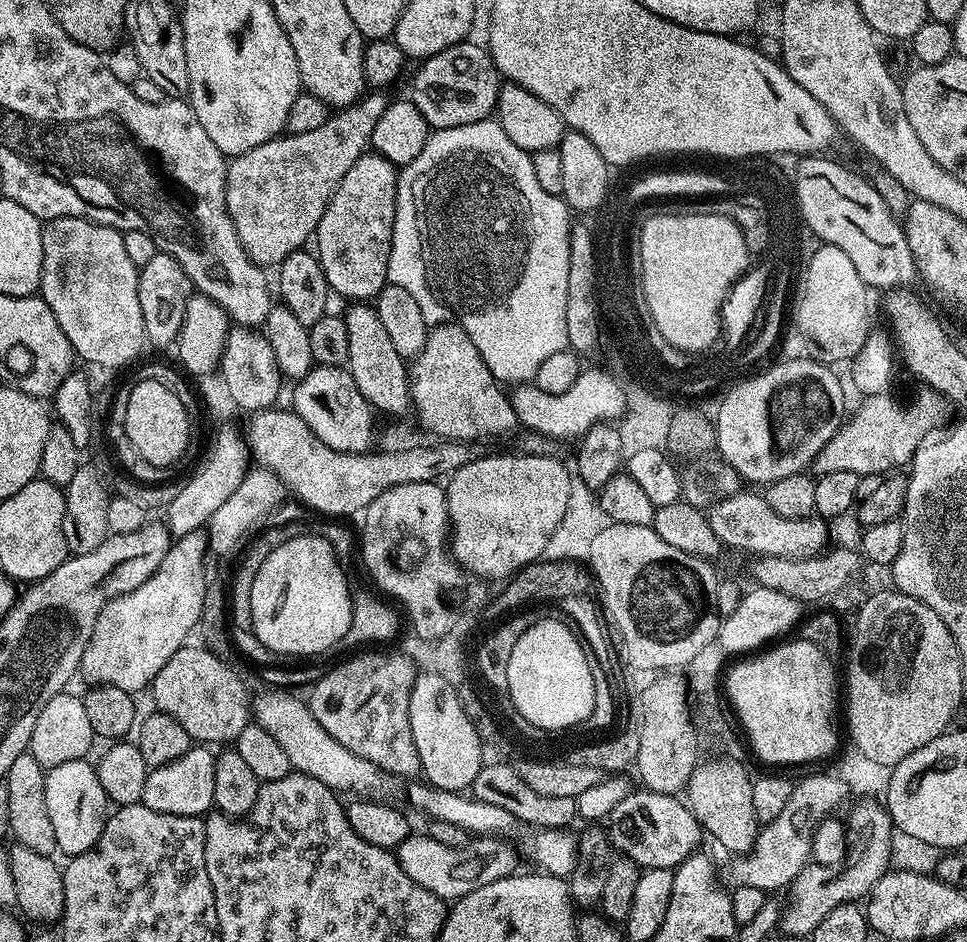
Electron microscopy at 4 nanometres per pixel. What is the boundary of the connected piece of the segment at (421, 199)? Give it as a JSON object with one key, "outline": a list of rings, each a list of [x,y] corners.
{"outline":[[[489,118],[486,120],[479,120],[478,122],[470,122],[466,126],[454,126],[453,128],[437,128],[429,135],[426,146],[422,146],[421,152],[418,153],[418,158],[414,158],[414,162],[403,165],[399,169],[398,179],[396,182],[396,213],[394,214],[394,230],[392,231],[392,245],[390,246],[390,262],[388,263],[388,283],[394,286],[402,286],[407,290],[411,297],[418,302],[418,307],[422,310],[422,314],[425,316],[425,322],[428,326],[435,326],[437,324],[451,324],[453,321],[459,324],[460,329],[470,338],[470,342],[474,342],[474,346],[478,346],[478,354],[482,354],[482,362],[486,362],[486,366],[494,374],[494,378],[501,382],[528,382],[535,377],[538,366],[542,366],[542,362],[546,362],[546,358],[550,358],[550,354],[556,354],[563,351],[560,347],[558,340],[568,340],[568,338],[554,338],[552,336],[552,330],[542,330],[542,288],[548,286],[546,284],[546,276],[550,272],[550,266],[554,266],[556,260],[560,260],[564,264],[564,260],[570,260],[570,244],[568,242],[571,238],[571,230],[573,221],[570,217],[570,209],[563,199],[554,194],[546,194],[546,190],[542,190],[542,185],[538,183],[538,178],[534,175],[534,166],[532,165],[532,157],[529,153],[522,151],[518,146],[514,146],[514,142],[510,142],[510,138],[506,138],[506,130],[502,130],[500,121],[495,118]]]}

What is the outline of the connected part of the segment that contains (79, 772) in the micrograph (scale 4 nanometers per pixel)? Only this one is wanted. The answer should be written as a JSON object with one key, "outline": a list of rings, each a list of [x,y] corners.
{"outline":[[[87,759],[75,760],[74,762],[62,762],[62,766],[54,766],[47,769],[44,781],[46,782],[46,810],[50,813],[50,823],[54,826],[54,838],[56,839],[56,847],[61,853],[65,852],[65,857],[71,858],[82,854],[86,850],[90,850],[90,846],[94,846],[94,842],[98,842],[98,838],[104,829],[104,823],[107,822],[110,815],[110,801],[106,790],[102,790],[102,782],[98,782],[98,774],[95,767],[89,763]]]}

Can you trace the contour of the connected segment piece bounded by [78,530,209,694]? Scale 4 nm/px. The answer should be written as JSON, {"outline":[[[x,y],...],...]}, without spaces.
{"outline":[[[203,531],[190,532],[185,536],[175,537],[172,545],[168,548],[166,558],[162,558],[162,566],[146,578],[140,586],[130,590],[121,596],[109,601],[98,614],[94,622],[93,632],[90,634],[89,642],[85,646],[84,653],[80,659],[79,675],[85,676],[89,685],[109,684],[118,686],[118,690],[126,690],[133,694],[147,689],[152,680],[170,662],[172,655],[178,649],[185,647],[188,635],[193,635],[194,629],[199,625],[202,614],[202,602],[204,601],[204,552],[209,549],[207,537]]]}

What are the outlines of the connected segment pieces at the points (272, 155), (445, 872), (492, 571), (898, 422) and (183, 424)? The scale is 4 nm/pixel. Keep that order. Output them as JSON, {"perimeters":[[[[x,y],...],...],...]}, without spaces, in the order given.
{"perimeters":[[[[372,90],[360,97],[359,101],[351,107],[337,111],[335,114],[329,115],[328,121],[322,126],[318,126],[318,130],[310,130],[310,134],[281,134],[274,140],[262,142],[262,146],[254,146],[254,150],[246,150],[240,156],[231,157],[228,164],[228,173],[226,174],[226,206],[230,218],[234,222],[234,230],[238,234],[238,238],[242,242],[242,246],[246,250],[246,254],[253,262],[261,266],[279,266],[290,253],[303,249],[304,244],[313,239],[317,226],[321,224],[320,219],[326,210],[326,206],[330,202],[330,198],[334,194],[334,190],[338,190],[338,186],[342,182],[342,178],[346,178],[346,170],[350,170],[350,166],[354,166],[354,162],[358,162],[358,158],[369,151],[370,141],[374,134],[374,126],[378,126],[378,118],[386,110],[386,106],[390,103],[389,97],[384,97],[380,90]]],[[[413,834],[408,836],[406,842],[402,842],[399,848],[395,849],[394,855],[402,866],[402,870],[406,870],[406,874],[410,874],[410,878],[414,878],[414,882],[418,882],[418,886],[422,886],[422,890],[430,890],[430,894],[438,894],[446,902],[455,902],[460,897],[470,894],[482,886],[490,886],[490,882],[498,882],[517,871],[517,849],[515,852],[508,844],[511,843],[507,839],[498,836],[481,836],[473,839],[463,848],[451,848],[442,846],[442,842],[434,842],[434,838],[430,838],[427,834],[420,834],[420,836]]],[[[485,454],[478,460],[470,461],[466,466],[462,466],[446,480],[446,495],[448,498],[448,522],[450,525],[450,551],[452,559],[459,564],[465,572],[471,572],[474,576],[479,576],[485,582],[492,580],[507,581],[516,575],[520,569],[528,564],[533,564],[535,560],[541,559],[546,542],[551,539],[555,528],[562,522],[563,514],[566,513],[567,498],[570,494],[570,477],[564,469],[564,464],[560,460],[555,460],[555,455],[545,454],[543,456],[530,456],[527,454],[515,454],[516,456],[491,456]]],[[[920,386],[913,400],[899,400],[892,395],[891,391],[886,391],[864,396],[860,409],[853,416],[851,413],[830,442],[818,450],[810,465],[811,471],[816,476],[825,476],[837,470],[850,470],[850,474],[862,477],[866,474],[888,474],[903,469],[900,468],[903,464],[904,467],[911,465],[912,455],[920,449],[920,445],[949,423],[950,405],[941,392],[927,386]]],[[[146,380],[133,386],[126,404],[122,432],[129,436],[134,450],[151,465],[171,469],[180,459],[185,458],[192,427],[178,395],[162,382]]]]}

